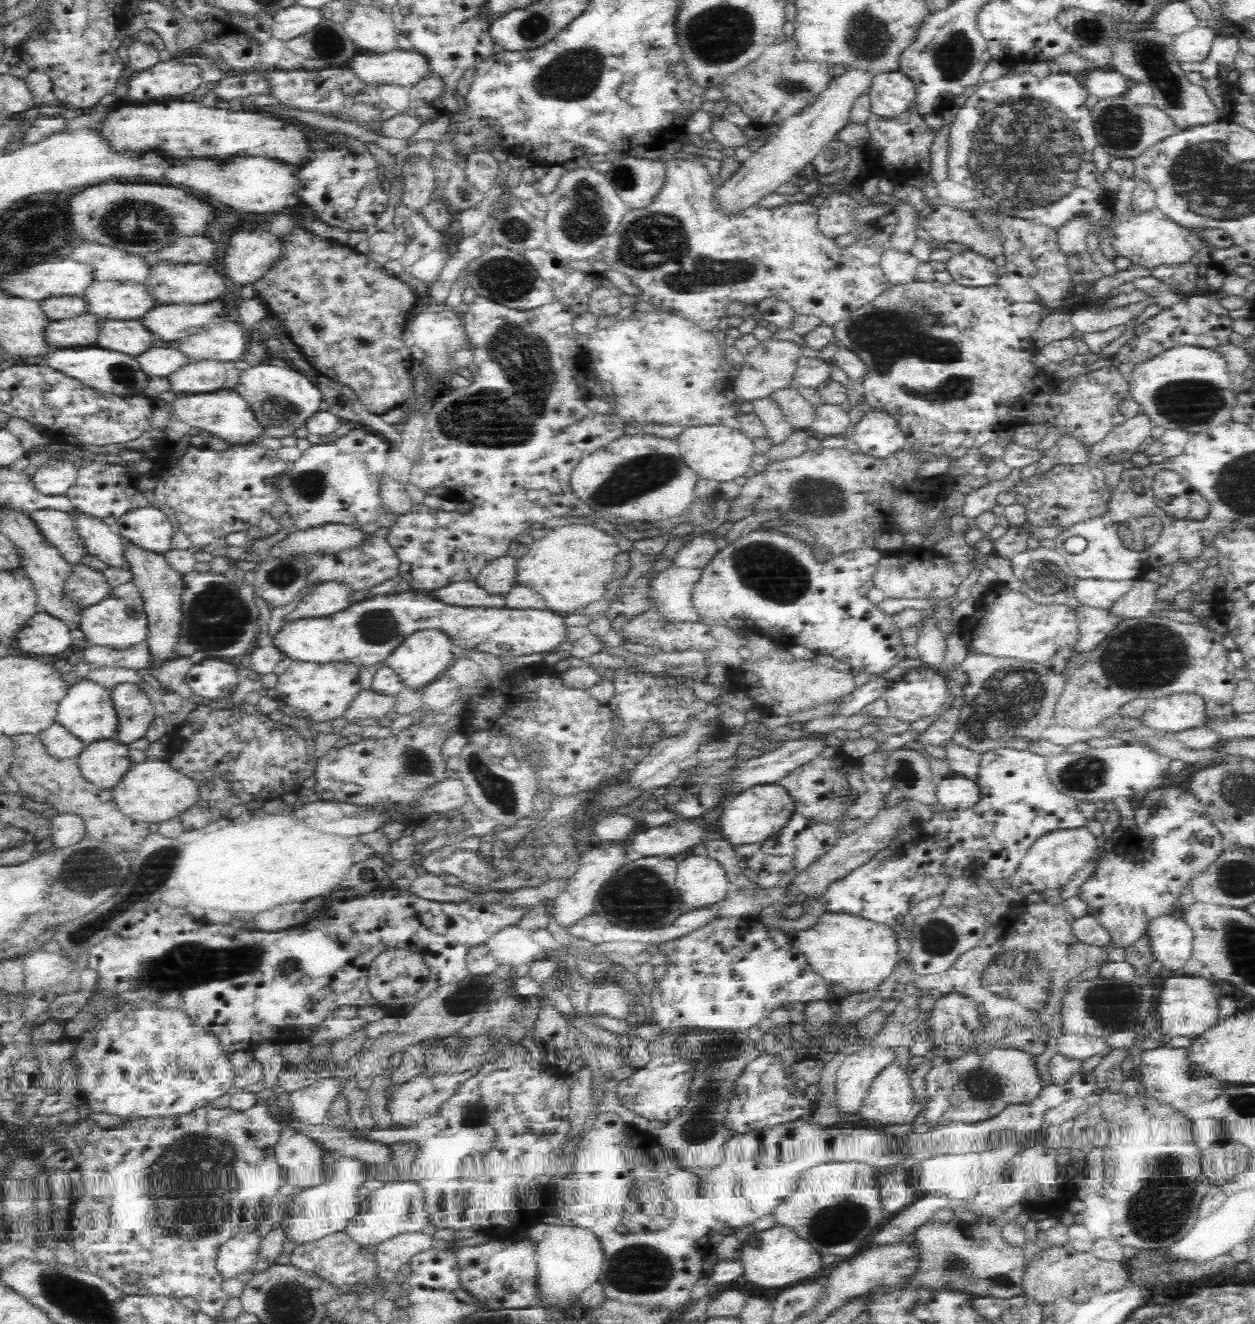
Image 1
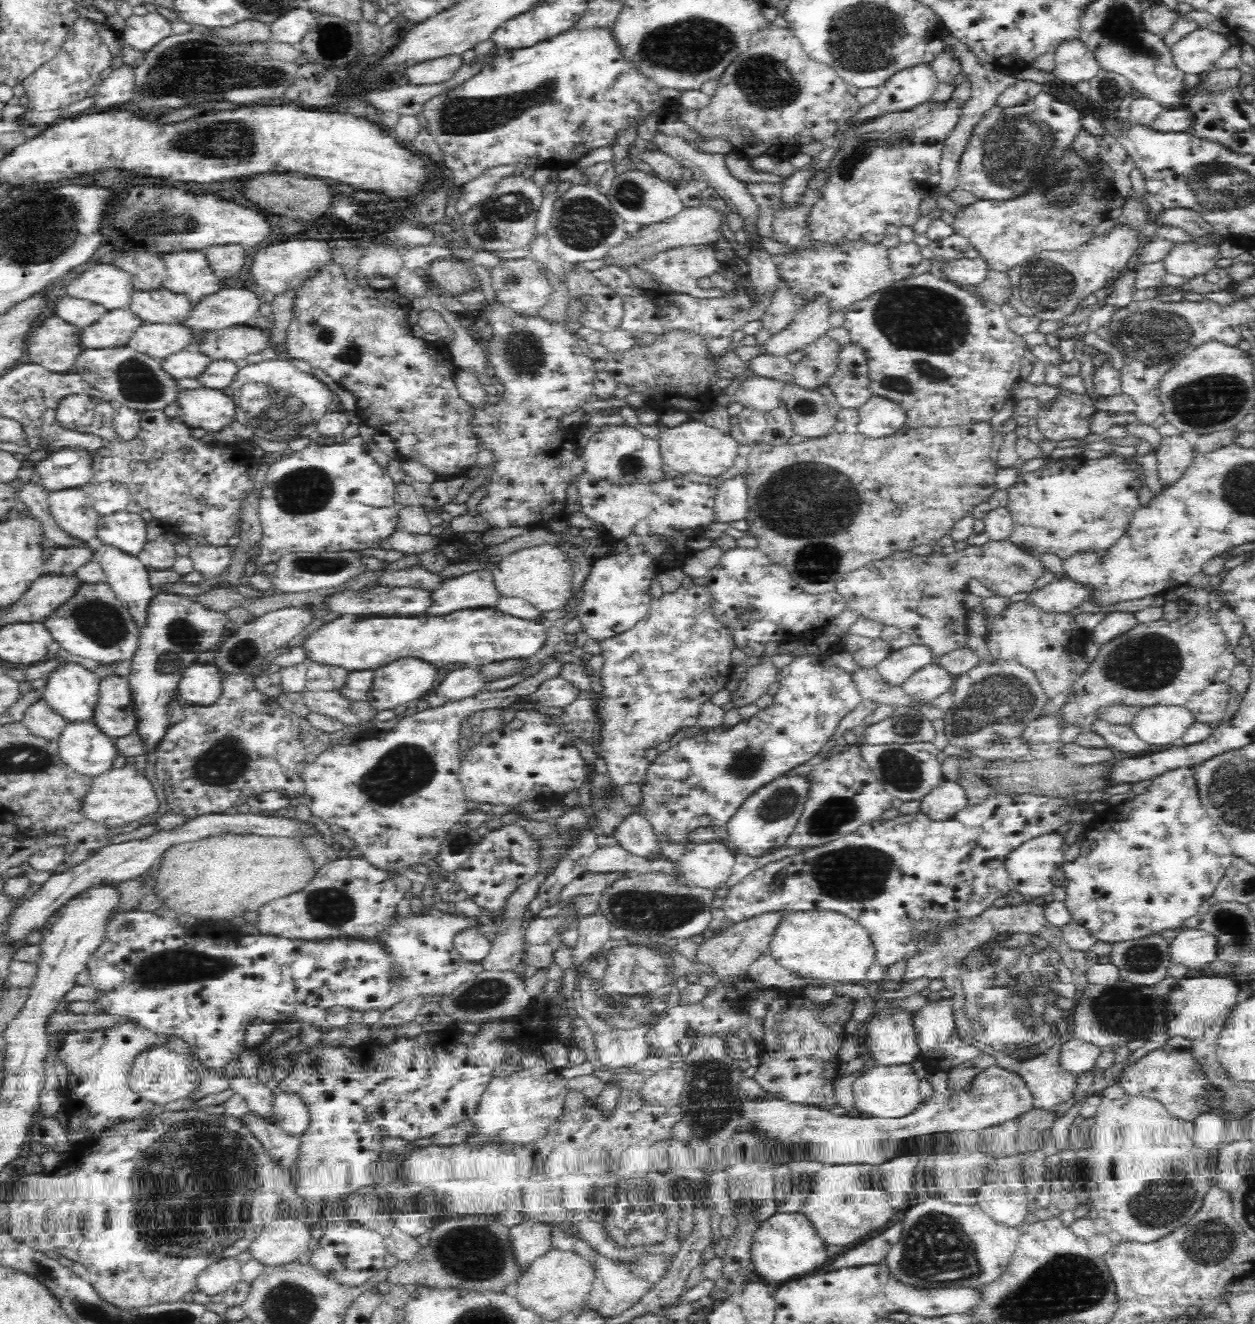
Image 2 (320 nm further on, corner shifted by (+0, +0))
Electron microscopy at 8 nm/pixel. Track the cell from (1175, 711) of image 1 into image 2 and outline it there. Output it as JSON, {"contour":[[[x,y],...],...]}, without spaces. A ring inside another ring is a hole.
{"contour":[[[1157,705],[1141,708],[1130,726],[1144,742],[1162,746],[1183,739],[1195,723],[1188,707]]]}

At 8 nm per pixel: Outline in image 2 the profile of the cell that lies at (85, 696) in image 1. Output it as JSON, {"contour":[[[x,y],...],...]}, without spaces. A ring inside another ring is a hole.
{"contour":[[[67,662],[48,680],[42,699],[64,721],[93,721],[103,679],[77,663]]]}

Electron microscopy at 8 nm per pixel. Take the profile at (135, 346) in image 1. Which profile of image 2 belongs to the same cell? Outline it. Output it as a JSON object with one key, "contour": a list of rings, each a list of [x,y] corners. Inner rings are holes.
{"contour":[[[143,323],[134,330],[126,345],[140,354],[162,360],[176,351],[193,347],[196,340],[197,336],[181,324]]]}

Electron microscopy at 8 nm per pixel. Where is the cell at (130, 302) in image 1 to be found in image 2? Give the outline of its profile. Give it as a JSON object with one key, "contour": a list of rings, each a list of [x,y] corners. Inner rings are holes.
{"contour":[[[161,286],[158,290],[132,291],[127,309],[142,323],[183,325],[193,306],[183,294],[174,294]]]}

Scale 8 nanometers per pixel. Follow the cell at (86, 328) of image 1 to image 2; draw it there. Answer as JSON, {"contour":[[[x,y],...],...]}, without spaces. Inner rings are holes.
{"contour":[[[128,309],[109,310],[92,326],[80,329],[79,343],[83,349],[121,347],[142,324]]]}

